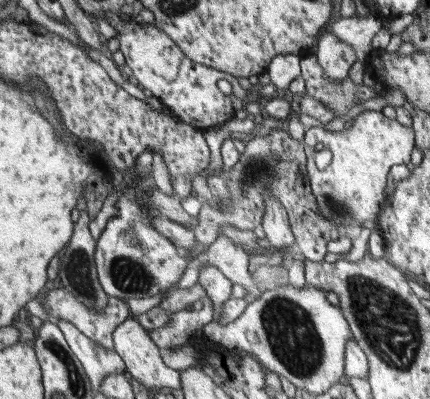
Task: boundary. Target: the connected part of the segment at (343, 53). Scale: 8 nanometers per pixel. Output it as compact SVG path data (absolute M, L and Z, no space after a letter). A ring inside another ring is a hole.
M322 32L322 35L316 42L313 51L317 61L322 66L323 71L331 78L336 80L344 80L349 76L350 67L357 61L356 51L349 44L341 41L332 33Z

